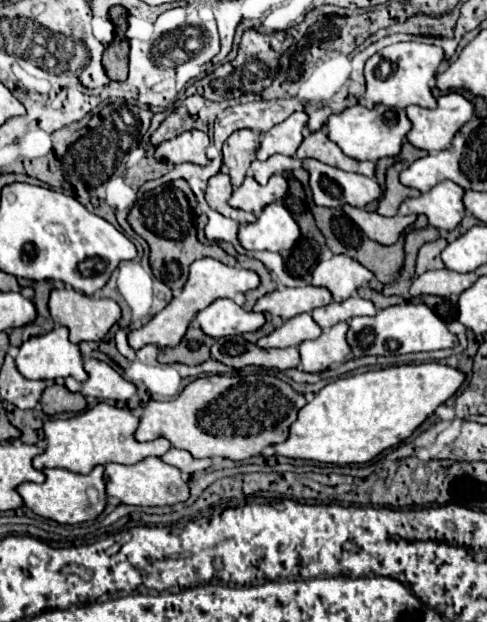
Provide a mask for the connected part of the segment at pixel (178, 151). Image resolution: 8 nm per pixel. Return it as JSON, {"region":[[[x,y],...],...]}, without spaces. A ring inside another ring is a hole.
{"region":[[[188,130],[182,132],[180,136],[160,144],[156,148],[156,160],[162,162],[170,162],[170,164],[184,164],[184,162],[192,162],[198,166],[206,166],[208,158],[206,158],[206,146],[210,144],[208,136],[200,130]]]}

